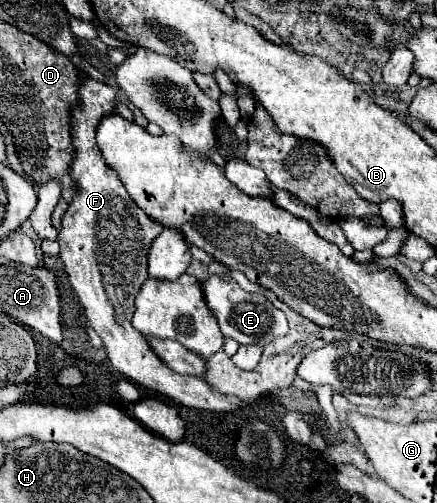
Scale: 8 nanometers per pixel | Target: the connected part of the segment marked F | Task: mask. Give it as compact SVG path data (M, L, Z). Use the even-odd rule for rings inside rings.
M80 72L78 104L70 112L70 138L74 146L70 178L76 184L76 190L74 200L62 216L62 228L56 240L60 244L60 260L68 274L68 282L84 306L90 326L102 338L114 370L188 408L210 412L236 410L236 406L230 404L224 394L214 392L206 380L182 376L170 370L150 350L146 336L134 330L130 322L134 314L134 298L148 280L146 254L150 252L150 242L154 242L164 226L160 222L152 222L152 218L138 208L132 198L128 198L122 180L118 180L114 170L106 166L102 152L98 152L96 128L104 116L116 112L116 102L118 94L112 86L96 82L86 72Z

